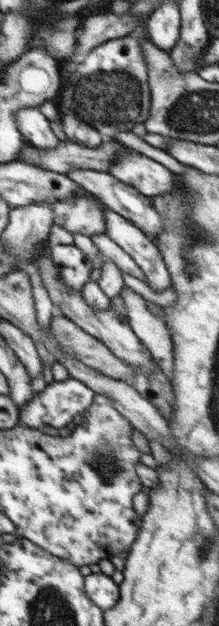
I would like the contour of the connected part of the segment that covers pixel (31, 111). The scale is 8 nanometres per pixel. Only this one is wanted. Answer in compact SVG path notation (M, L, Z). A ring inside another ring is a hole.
M27 107L19 111L18 127L26 141L39 149L54 149L60 140L50 128L49 120L38 107Z

